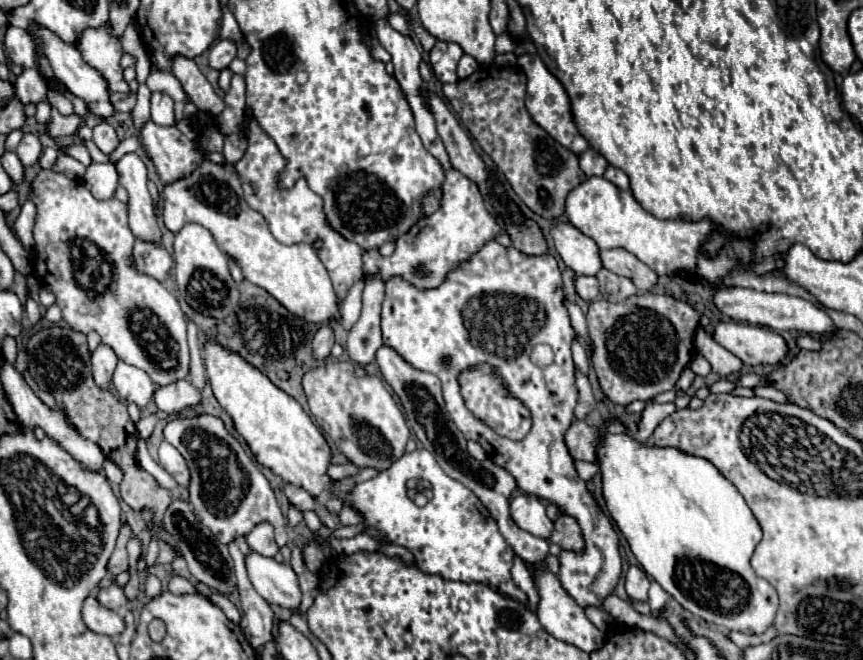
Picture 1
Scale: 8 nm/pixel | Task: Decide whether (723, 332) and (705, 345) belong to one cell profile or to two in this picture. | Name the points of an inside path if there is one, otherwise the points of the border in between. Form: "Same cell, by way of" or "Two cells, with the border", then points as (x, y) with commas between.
Two cells, with the border (711, 334), (712, 339), (716, 343), (730, 351), (732, 355), (738, 356), (738, 359), (742, 360), (743, 366)

